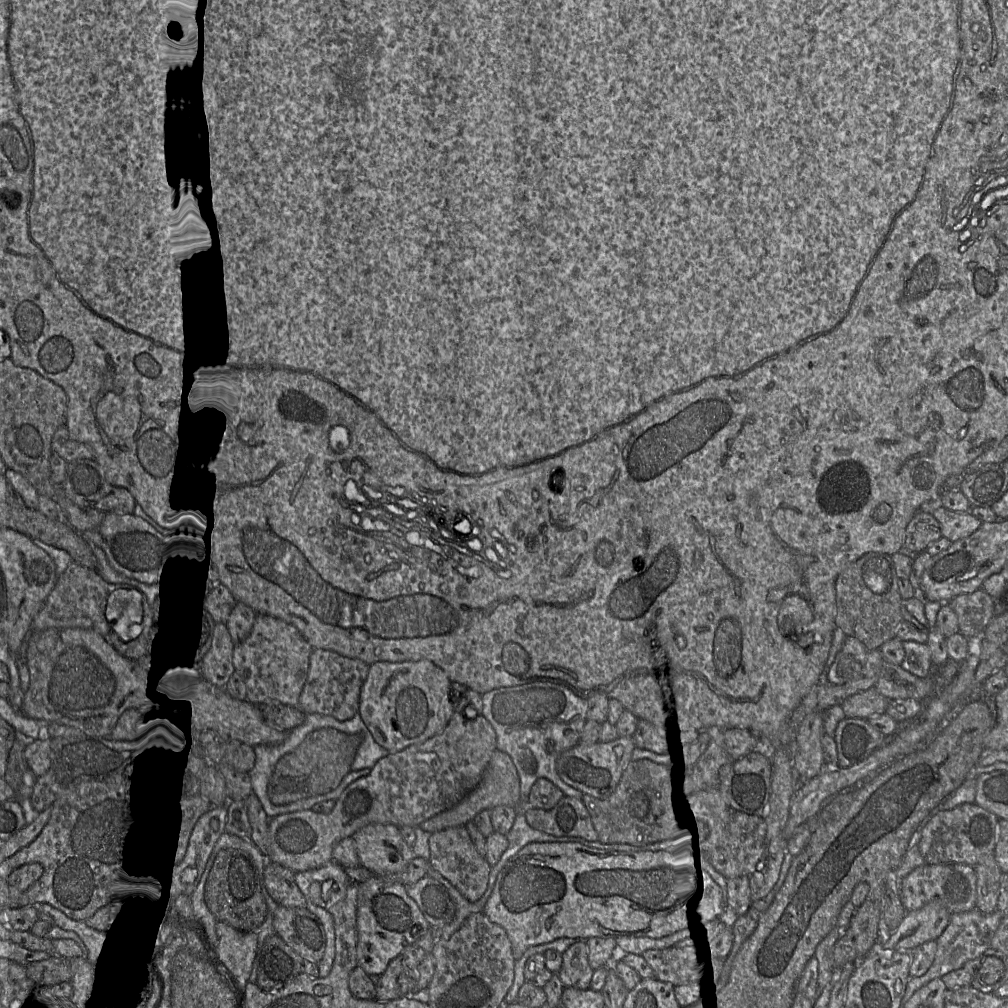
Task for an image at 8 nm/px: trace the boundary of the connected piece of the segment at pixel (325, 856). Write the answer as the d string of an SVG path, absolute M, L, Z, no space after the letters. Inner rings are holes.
M454 712L441 733L379 759L367 776L345 788L330 813L303 810L269 819L267 860L294 873L303 872L333 861L334 846L368 824L418 827L454 807L477 787L495 750L495 730L482 715L468 720Z

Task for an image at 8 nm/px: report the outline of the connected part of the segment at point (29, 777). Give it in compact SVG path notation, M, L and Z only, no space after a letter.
M15 739L8 754L4 779L15 792L15 798L30 798L38 778L24 758L25 744Z

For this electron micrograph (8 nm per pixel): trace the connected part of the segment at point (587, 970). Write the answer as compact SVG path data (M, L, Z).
M577 940L562 953L562 966L557 973L564 987L590 989L593 969L588 962L586 941Z

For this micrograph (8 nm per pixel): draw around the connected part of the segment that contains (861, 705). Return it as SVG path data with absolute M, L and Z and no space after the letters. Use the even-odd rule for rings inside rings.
M870 688L847 697L840 706L848 718L868 719L886 713L889 701L875 688Z

